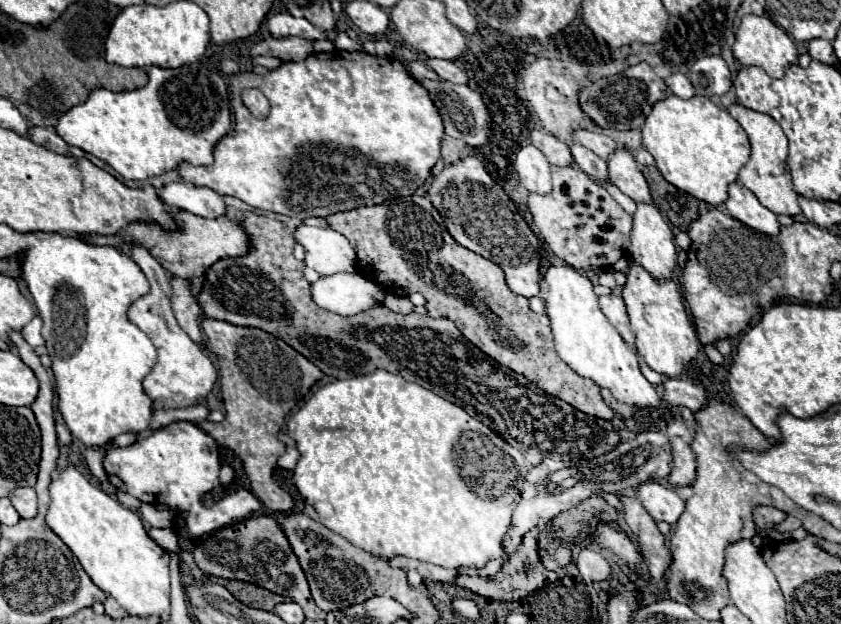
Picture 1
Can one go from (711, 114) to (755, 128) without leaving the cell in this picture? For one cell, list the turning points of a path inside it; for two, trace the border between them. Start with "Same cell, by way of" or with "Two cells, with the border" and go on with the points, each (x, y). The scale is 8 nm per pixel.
Two cells, with the border (726, 107), (731, 117), (736, 119), (745, 130), (745, 133), (747, 133), (751, 146), (749, 160), (741, 167), (736, 182)

